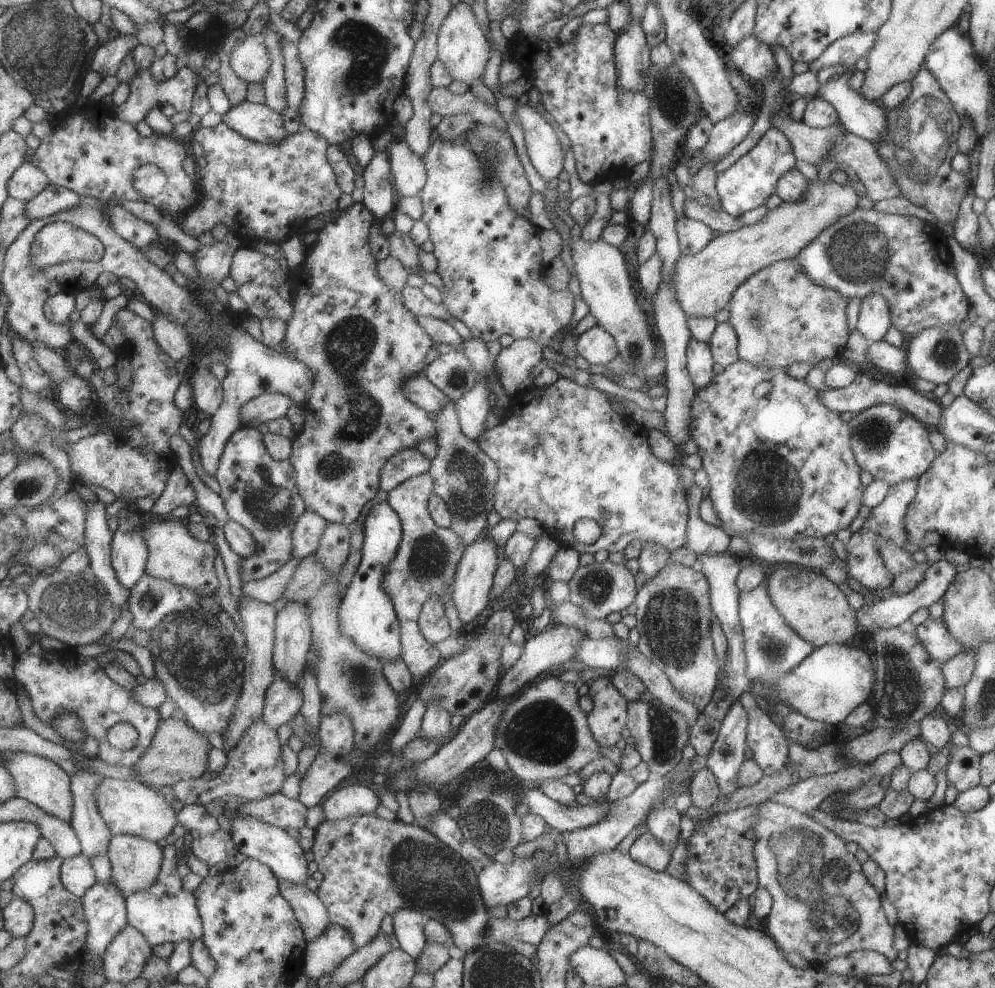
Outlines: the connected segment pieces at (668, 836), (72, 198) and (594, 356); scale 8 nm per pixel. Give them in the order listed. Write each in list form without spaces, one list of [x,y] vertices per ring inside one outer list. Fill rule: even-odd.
[[[674,804],[664,809],[654,809],[646,816],[647,831],[652,832],[671,854],[681,836],[681,817]]]
[[[52,184],[44,193],[35,195],[29,202],[27,212],[33,220],[39,220],[80,207],[83,198],[71,189]]]
[[[599,325],[579,336],[579,356],[592,365],[606,365],[619,354],[615,339]]]

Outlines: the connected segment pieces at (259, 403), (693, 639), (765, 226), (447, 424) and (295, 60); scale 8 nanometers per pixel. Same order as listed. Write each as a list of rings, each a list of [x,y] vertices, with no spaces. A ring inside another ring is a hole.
[[[267,393],[257,397],[242,408],[242,421],[246,426],[268,427],[273,421],[288,416],[295,401],[283,393]]]
[[[670,562],[637,592],[635,604],[640,632],[638,651],[656,664],[676,691],[703,714],[717,690],[720,671],[711,638],[713,609],[706,576],[698,567]]]
[[[829,156],[823,160],[820,177],[810,181],[806,193],[792,203],[782,203],[770,210],[763,220],[751,226],[743,226],[730,233],[714,238],[701,252],[694,255],[682,254],[675,265],[671,279],[677,304],[686,317],[711,318],[722,309],[729,308],[733,293],[749,277],[773,263],[798,257],[798,254],[812,240],[815,240],[828,226],[836,223],[858,207],[860,197],[853,188],[853,181],[836,184],[828,178],[830,170],[838,165]],[[824,167],[828,169],[824,171]]]
[[[456,400],[437,414],[439,428],[439,454],[433,460],[432,476],[435,477],[435,494],[442,496],[450,506],[451,516],[447,522],[463,541],[466,548],[475,544],[488,530],[488,518],[497,510],[497,489],[500,466],[489,456],[478,441],[469,438],[461,426]]]
[[[284,38],[283,44],[287,57],[288,103],[290,107],[298,109],[300,118],[307,96],[307,69],[303,64],[299,45],[290,43],[286,38]]]

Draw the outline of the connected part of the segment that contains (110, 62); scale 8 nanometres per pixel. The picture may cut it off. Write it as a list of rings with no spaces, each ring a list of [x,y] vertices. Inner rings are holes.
[[[115,33],[111,39],[102,45],[95,53],[95,60],[91,64],[91,70],[100,72],[104,77],[118,76],[118,72],[122,69],[124,62],[135,53],[140,47],[141,42],[139,36],[126,35],[121,33]]]

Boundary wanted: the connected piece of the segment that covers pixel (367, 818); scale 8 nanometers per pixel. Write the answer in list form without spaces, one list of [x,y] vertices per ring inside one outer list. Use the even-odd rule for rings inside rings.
[[[377,814],[363,815],[360,817],[352,816],[346,819],[339,820],[324,820],[324,822],[316,829],[316,840],[313,846],[316,862],[319,864],[320,871],[324,874],[325,880],[321,884],[318,891],[322,901],[328,906],[331,913],[332,923],[344,926],[347,930],[352,932],[355,937],[357,948],[366,947],[371,944],[382,931],[382,922],[388,914],[394,916],[405,909],[421,911],[427,919],[437,919],[449,927],[451,934],[454,936],[456,945],[468,956],[476,953],[482,946],[487,944],[489,936],[489,928],[492,914],[488,911],[489,907],[484,899],[484,894],[481,892],[481,885],[479,882],[480,873],[475,866],[469,861],[466,861],[453,847],[445,844],[435,833],[429,829],[422,827],[420,824],[413,822],[406,824],[402,820],[388,821],[380,818]]]

